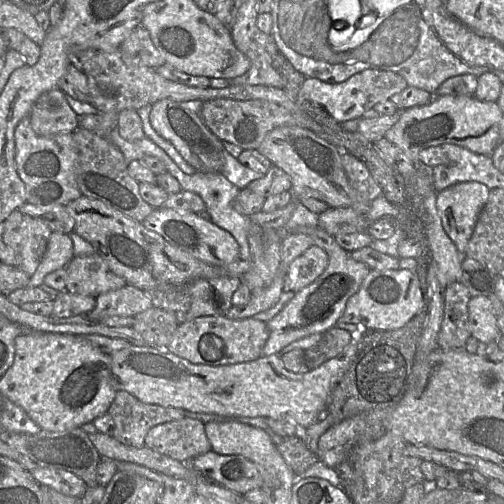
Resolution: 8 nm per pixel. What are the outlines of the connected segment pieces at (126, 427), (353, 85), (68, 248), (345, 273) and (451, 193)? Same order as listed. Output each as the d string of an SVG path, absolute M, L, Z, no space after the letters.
M117 391L108 411L115 423L112 436L127 446L145 446L148 431L159 424L179 420L185 410L145 404L127 391Z
M366 69L340 83L328 83L317 78L306 78L302 94L309 101L322 106L337 122L361 119L363 114L379 102L389 100L393 95L408 87L406 80L391 71Z
M52 231L47 249L27 287L40 287L47 274L65 268L74 257L73 247L72 238L68 234Z
M300 227L295 232L309 235L314 244L328 254L329 263L324 272L311 284L295 293L284 308L267 322L270 334L262 349L262 355L279 354L290 343L315 333L324 334L336 326L346 308L347 301L356 294L371 269L364 263L352 258L335 237L317 227Z
M479 182L454 184L437 193L442 226L461 253L465 253L490 189Z

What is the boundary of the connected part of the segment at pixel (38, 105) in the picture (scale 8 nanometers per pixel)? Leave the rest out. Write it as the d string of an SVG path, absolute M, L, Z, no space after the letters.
M59 88L41 94L33 104L29 116L34 132L40 136L72 133L79 127L79 116Z

